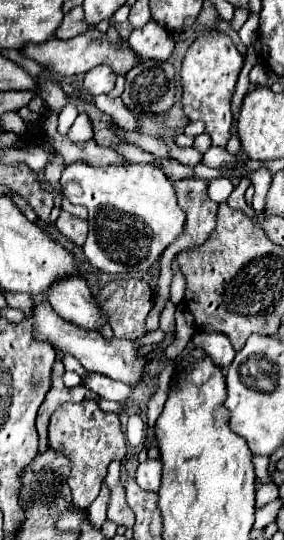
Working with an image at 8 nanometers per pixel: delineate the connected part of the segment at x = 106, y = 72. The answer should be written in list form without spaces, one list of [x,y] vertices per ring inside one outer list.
[[[97,66],[93,70],[89,70],[85,74],[85,80],[83,80],[83,90],[85,94],[89,96],[99,96],[99,94],[107,94],[113,90],[115,86],[115,78],[117,74],[113,72],[111,66]]]

